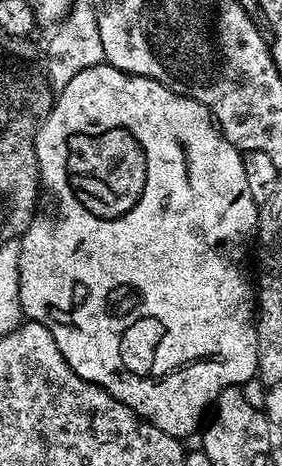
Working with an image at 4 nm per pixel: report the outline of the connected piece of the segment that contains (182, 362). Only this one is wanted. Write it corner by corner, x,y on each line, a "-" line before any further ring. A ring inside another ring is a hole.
107,62
94,65
90,69
82,70
80,74
75,74
69,85
59,89
58,95
55,97
52,109
50,110
50,114
42,121
42,123
40,123
40,129
36,131
36,139
38,141
40,182
43,191
47,193
47,195
49,192
50,195
56,196
52,200
53,206
56,207
56,216
43,216
43,214
37,215
35,219
33,219
31,226
24,231
23,237
19,240
22,253
20,262
20,283
22,285
22,299
20,301
21,313
23,313
23,315
33,324
47,324
52,336
60,336
58,350
62,356
66,358
66,362
72,366
73,370
80,373
80,377
83,378
83,380
88,380
91,384
97,384
99,388
106,389
111,395
114,395
114,386
124,378
124,368
116,368
116,336
108,336
108,334
104,334
100,340
80,340
80,338
70,338
70,336
74,336
74,334
90,334
90,332
94,332
94,330
76,330
76,328
108,328
108,320
116,320
116,328
124,328
124,336
132,336
132,326
134,326
134,328
148,328
148,336
156,336
156,386
154,386
154,390
152,390
148,396
144,396
142,400
128,400
124,404
130,406
130,410
137,412
137,414
144,420
148,420
154,426
158,426
158,430
162,430
166,434
170,434
177,438
185,438
184,436
190,435
196,427
198,427
197,429
201,427
200,419
203,418
204,411
206,411
206,416
209,409
215,405
218,394
222,394
222,390
225,388
247,385
247,380
250,379
251,376
255,377
258,372
258,342
256,341
256,328
202,328
202,322
195,322
194,312
192,312
194,284
196,284
198,266
200,266
200,248
220,248
220,240
230,240
236,232
250,232
250,230
255,229
256,227
258,200
255,200
252,196
248,196
248,193
252,190
252,186
248,183
248,168
244,165
245,157
228,139
226,139
226,137
223,136
219,128
216,127
211,114
206,110
206,106
202,106
194,98
178,94
174,90
170,90
166,86
162,86
150,78
146,78
145,76
131,76
130,73
112,68

